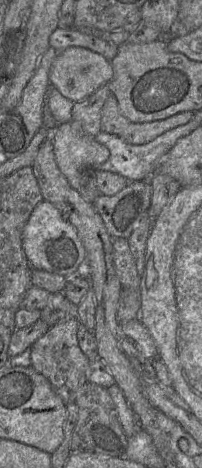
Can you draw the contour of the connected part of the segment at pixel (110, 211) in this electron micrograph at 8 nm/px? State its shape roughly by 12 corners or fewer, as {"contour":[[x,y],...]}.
{"contour":[[129,181],[92,203],[113,238],[128,239],[152,201],[149,181]]}

